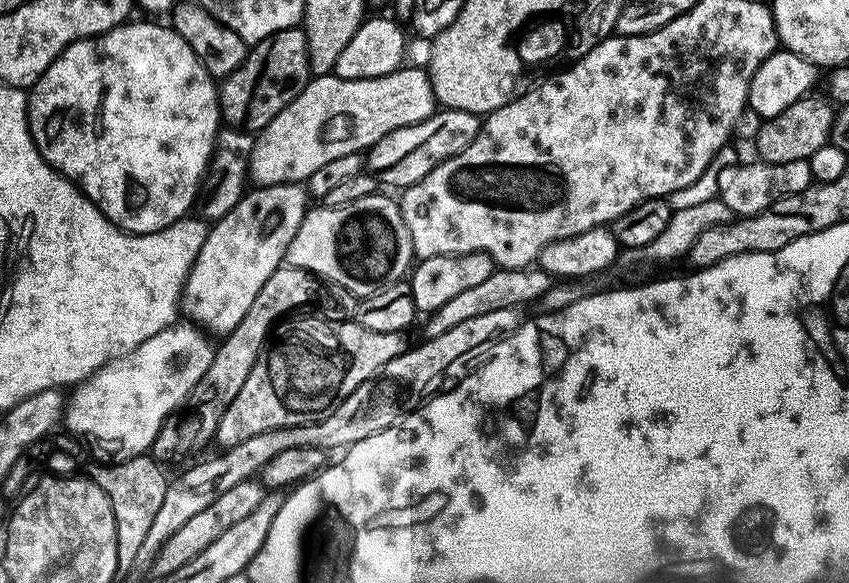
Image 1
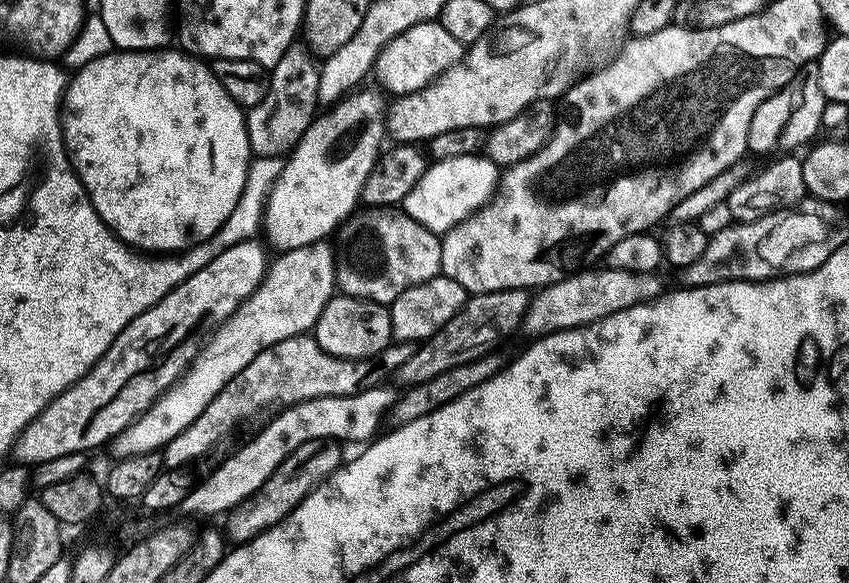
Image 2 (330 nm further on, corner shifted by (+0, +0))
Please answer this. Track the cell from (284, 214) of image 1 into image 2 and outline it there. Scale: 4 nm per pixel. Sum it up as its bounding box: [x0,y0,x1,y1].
[262,87,386,252]

